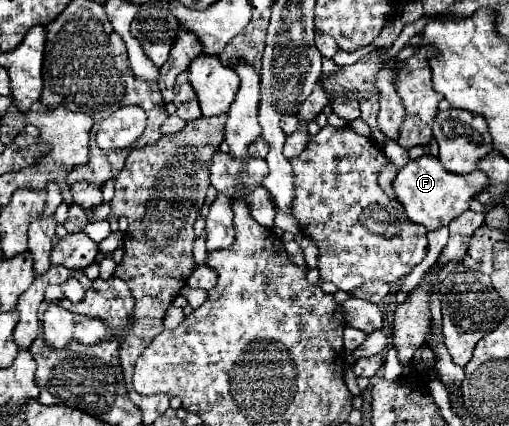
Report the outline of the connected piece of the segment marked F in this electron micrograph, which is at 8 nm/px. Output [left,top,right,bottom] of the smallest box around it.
[393,155,489,231]

